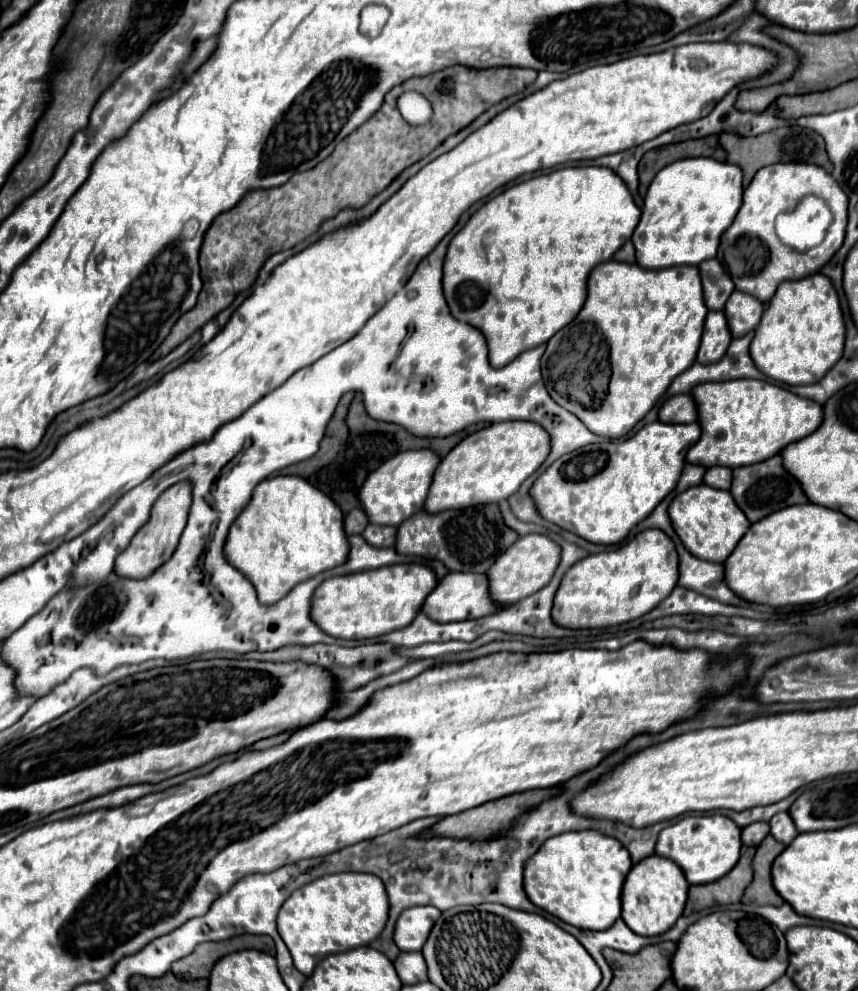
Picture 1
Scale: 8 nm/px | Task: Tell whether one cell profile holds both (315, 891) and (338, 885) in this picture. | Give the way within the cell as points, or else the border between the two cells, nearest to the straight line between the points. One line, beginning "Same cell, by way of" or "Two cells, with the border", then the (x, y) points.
Same cell, by way of (314, 893), (337, 906)

